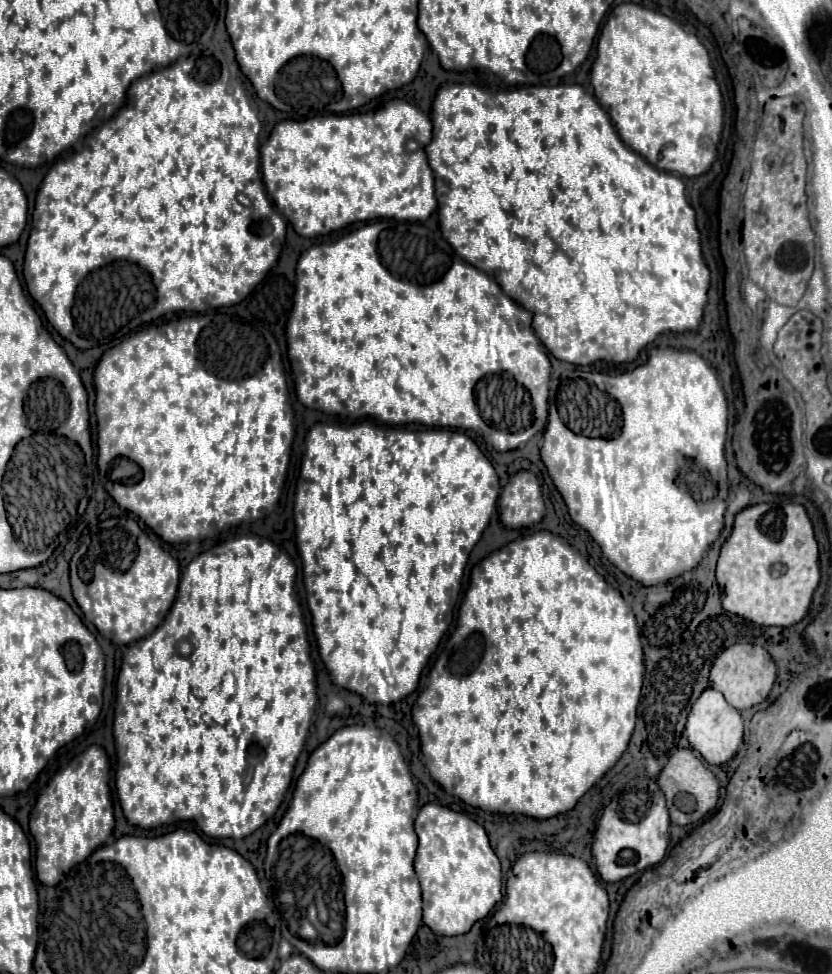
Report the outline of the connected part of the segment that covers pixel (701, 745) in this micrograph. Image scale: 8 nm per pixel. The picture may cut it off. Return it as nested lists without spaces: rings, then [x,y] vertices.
[[[708,687],[708,689],[702,691],[698,701],[692,705],[692,709],[688,713],[688,721],[686,721],[684,733],[686,733],[692,749],[696,749],[710,765],[724,765],[724,763],[728,763],[734,757],[734,753],[742,745],[744,727],[742,727],[740,711],[734,709],[724,699],[724,695],[720,691]]]

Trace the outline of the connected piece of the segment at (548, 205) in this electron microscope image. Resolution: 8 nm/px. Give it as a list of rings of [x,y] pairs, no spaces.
[[[446,83],[438,89],[432,103],[432,141],[424,147],[424,151],[436,181],[438,223],[442,235],[466,263],[488,273],[494,281],[498,281],[498,285],[502,285],[502,291],[508,297],[534,315],[532,329],[556,359],[574,365],[592,365],[600,359],[626,363],[634,361],[640,349],[664,331],[680,333],[698,329],[702,309],[708,301],[706,291],[710,287],[710,271],[700,253],[700,233],[696,229],[694,209],[684,195],[684,183],[672,173],[658,171],[642,155],[634,153],[634,149],[618,137],[606,111],[580,85],[522,85],[492,93],[474,83]]]

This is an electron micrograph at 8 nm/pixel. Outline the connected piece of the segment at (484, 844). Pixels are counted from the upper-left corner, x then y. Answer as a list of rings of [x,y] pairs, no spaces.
[[[426,803],[416,817],[416,835],[420,839],[420,845],[414,867],[422,887],[422,903],[424,903],[422,921],[438,935],[462,935],[470,931],[470,927],[478,919],[484,919],[502,899],[500,861],[488,843],[484,827],[478,825],[474,819],[470,819],[466,813],[456,813],[438,803]]]

